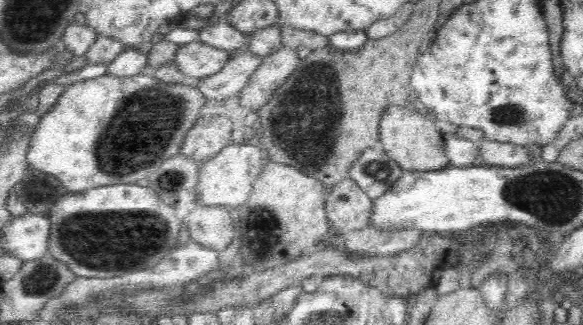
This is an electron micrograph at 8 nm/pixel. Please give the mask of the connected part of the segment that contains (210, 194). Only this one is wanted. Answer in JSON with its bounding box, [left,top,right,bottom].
[196,143,264,210]

